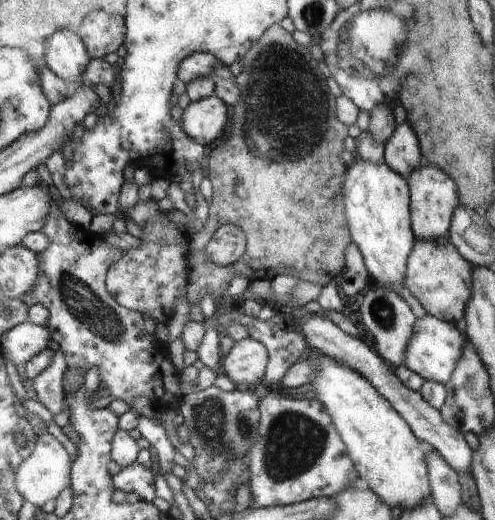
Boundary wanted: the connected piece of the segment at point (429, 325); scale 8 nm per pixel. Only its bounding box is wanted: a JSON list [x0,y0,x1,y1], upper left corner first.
[404,313,468,385]

